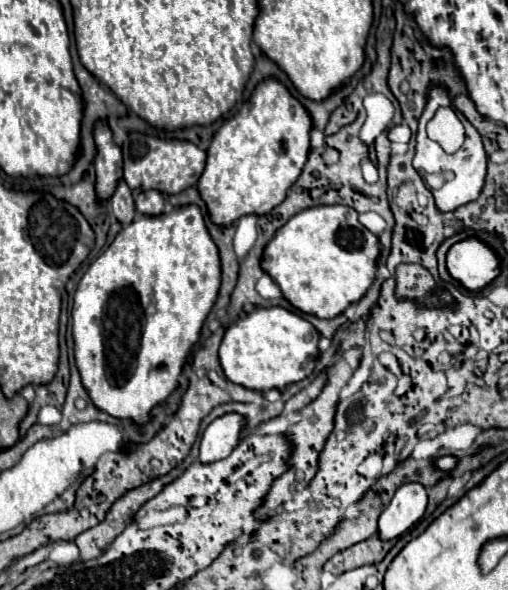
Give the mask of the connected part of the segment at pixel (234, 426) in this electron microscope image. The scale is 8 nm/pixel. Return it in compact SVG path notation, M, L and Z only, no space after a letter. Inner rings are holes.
M225 413L211 421L201 437L199 461L219 461L229 457L241 439L245 423L245 417L239 413Z

